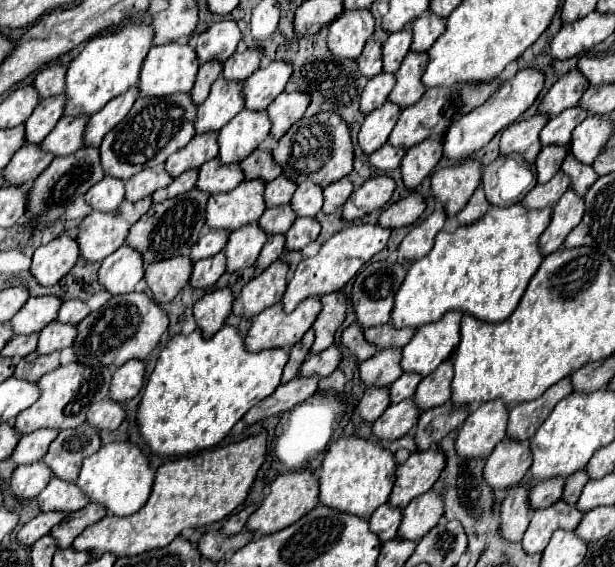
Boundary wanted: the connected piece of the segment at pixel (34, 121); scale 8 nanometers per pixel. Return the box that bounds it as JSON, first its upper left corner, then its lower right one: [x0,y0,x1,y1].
[25,94,67,144]

